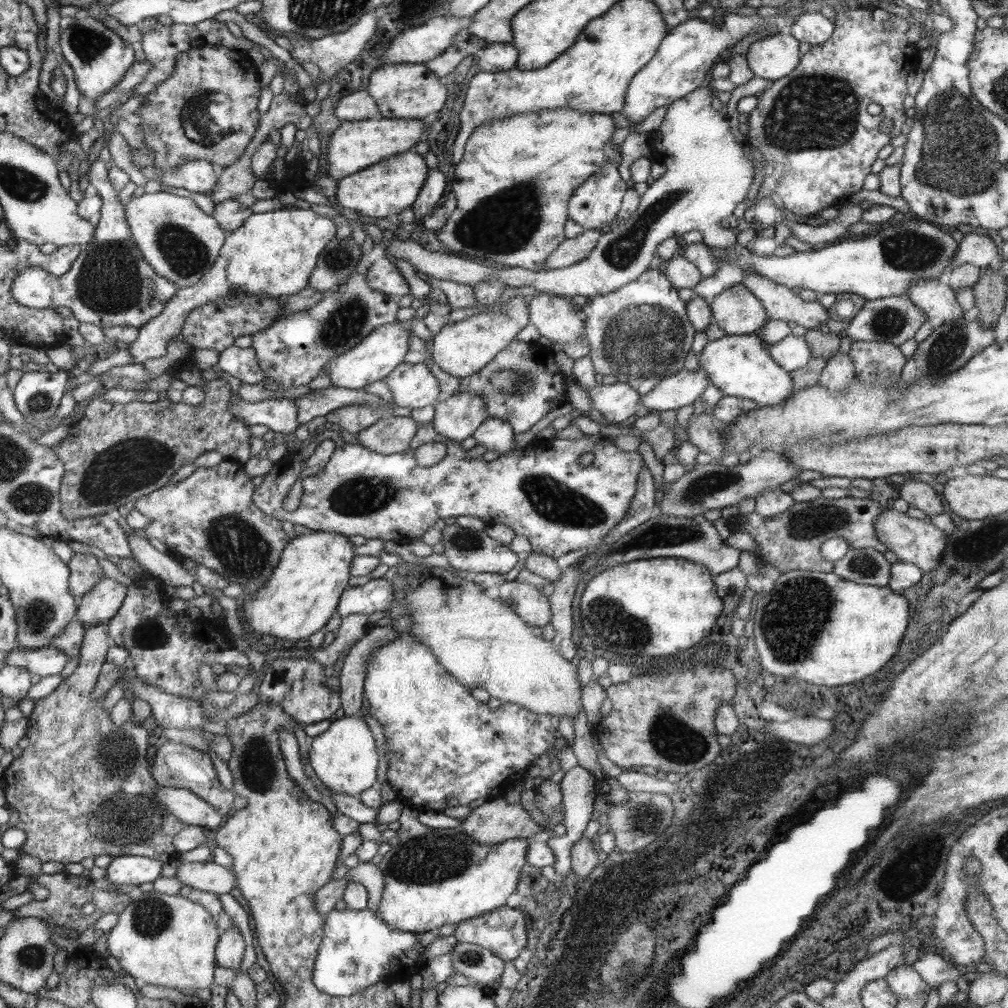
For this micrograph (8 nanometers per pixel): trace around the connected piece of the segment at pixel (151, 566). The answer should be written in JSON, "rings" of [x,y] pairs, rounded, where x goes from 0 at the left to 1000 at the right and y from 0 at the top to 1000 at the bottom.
{"rings":[[[141,529],[127,531],[127,540],[130,541],[131,554],[141,563],[146,565],[162,580],[172,582],[187,582],[192,579],[190,567],[185,566],[169,550],[159,548],[147,538],[147,533]]]}

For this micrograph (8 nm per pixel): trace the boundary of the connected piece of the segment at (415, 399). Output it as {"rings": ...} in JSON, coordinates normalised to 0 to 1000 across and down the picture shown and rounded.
{"rings":[[[401,359],[385,372],[381,379],[396,404],[409,407],[431,403],[431,399],[435,399],[435,379],[421,361]]]}

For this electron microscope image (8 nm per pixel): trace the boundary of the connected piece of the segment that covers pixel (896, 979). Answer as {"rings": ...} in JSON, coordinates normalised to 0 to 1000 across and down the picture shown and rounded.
{"rings":[[[897,956],[885,961],[885,964],[879,967],[877,972],[892,992],[912,990],[921,980],[905,957]]]}

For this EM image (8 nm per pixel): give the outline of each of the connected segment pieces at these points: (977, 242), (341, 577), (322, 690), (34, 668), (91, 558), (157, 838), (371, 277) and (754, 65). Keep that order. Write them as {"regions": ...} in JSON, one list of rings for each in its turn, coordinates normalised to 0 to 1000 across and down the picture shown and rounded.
{"regions":[[[[965,228],[963,231],[958,231],[950,242],[944,264],[960,261],[975,267],[980,266],[988,261],[991,250],[992,246],[980,233],[969,232]]],[[[312,527],[307,531],[296,531],[290,534],[290,538],[282,543],[280,554],[274,560],[268,575],[250,590],[242,590],[240,601],[244,616],[252,626],[266,632],[284,633],[284,635],[298,636],[300,633],[307,633],[315,627],[333,607],[336,601],[337,591],[344,585],[345,573],[347,573],[349,556],[352,556],[352,541],[345,535],[345,531],[333,528]]],[[[310,653],[273,654],[266,658],[266,663],[258,678],[258,688],[262,696],[276,698],[282,706],[292,711],[300,719],[313,718],[332,712],[333,704],[338,701],[338,689],[323,681],[320,660]]],[[[54,641],[43,642],[36,646],[20,643],[8,651],[8,660],[26,663],[30,669],[42,672],[60,669],[67,656],[67,650]]],[[[74,549],[67,557],[69,563],[69,584],[77,593],[87,589],[104,573],[97,553],[89,549]]],[[[106,620],[87,621],[83,623],[81,642],[79,645],[78,659],[71,670],[62,676],[52,688],[35,695],[34,703],[28,711],[27,730],[29,739],[24,743],[22,749],[15,753],[6,763],[4,782],[7,783],[7,793],[10,799],[19,805],[20,812],[18,820],[26,826],[26,835],[22,837],[21,843],[24,846],[38,851],[42,856],[58,855],[63,858],[76,857],[84,851],[95,851],[107,847],[111,850],[117,849],[139,849],[147,850],[166,856],[175,852],[177,843],[174,842],[173,832],[185,819],[183,814],[171,808],[163,798],[155,793],[155,782],[159,778],[151,771],[151,722],[143,722],[141,718],[130,713],[121,721],[113,719],[109,713],[109,706],[103,703],[103,694],[91,693],[91,685],[95,683],[95,675],[99,669],[101,659],[106,655],[106,647],[109,641],[105,634]]],[[[376,253],[363,269],[363,278],[375,290],[387,294],[401,294],[407,291],[407,283],[395,268],[393,260],[385,254]]],[[[784,33],[760,36],[742,48],[740,60],[749,75],[761,80],[780,77],[793,65],[796,53],[792,51],[794,41]]]]}

